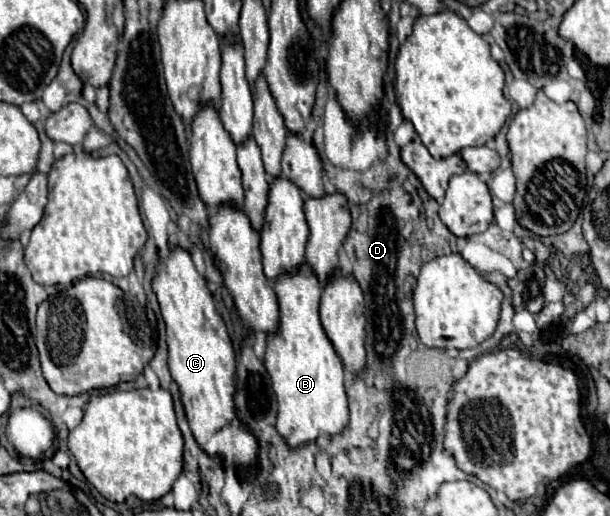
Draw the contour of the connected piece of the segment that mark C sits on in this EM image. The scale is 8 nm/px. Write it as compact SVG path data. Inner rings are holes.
M174 247L166 259L158 261L152 291L158 297L166 323L168 367L174 381L180 385L186 417L198 445L210 455L226 457L226 461L234 467L248 469L254 477L256 471L252 469L252 463L256 461L258 443L254 435L242 429L232 403L236 371L232 341L224 319L214 307L212 293L206 287L206 281L198 275L186 249Z

